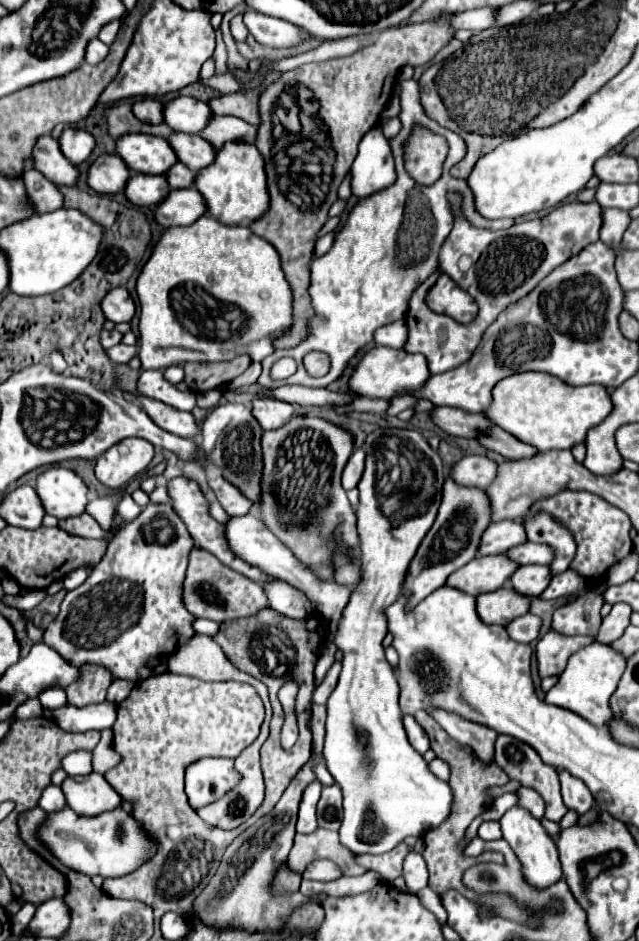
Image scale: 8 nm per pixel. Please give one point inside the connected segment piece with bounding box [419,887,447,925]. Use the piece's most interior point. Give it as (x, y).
(431, 900)

